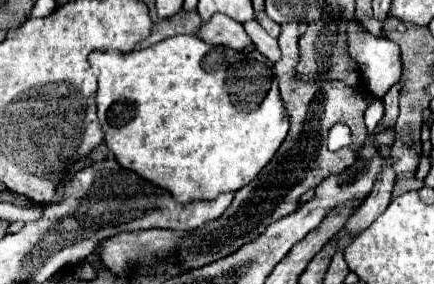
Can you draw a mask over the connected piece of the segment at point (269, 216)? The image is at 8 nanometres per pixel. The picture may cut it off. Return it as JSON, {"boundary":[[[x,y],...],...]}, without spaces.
{"boundary":[[[297,22],[281,24],[279,46],[281,46],[281,60],[275,62],[275,70],[279,76],[279,90],[283,94],[283,100],[285,100],[285,106],[289,112],[289,120],[291,120],[289,134],[283,140],[283,144],[279,146],[279,150],[275,152],[273,160],[259,172],[259,176],[251,184],[247,184],[235,192],[233,204],[223,212],[223,216],[201,226],[201,230],[193,230],[193,232],[183,236],[183,264],[185,264],[185,268],[199,268],[199,266],[211,264],[223,256],[233,254],[235,250],[239,250],[239,246],[243,246],[251,238],[257,238],[271,222],[275,222],[275,220],[291,214],[293,210],[297,210],[301,194],[315,188],[323,178],[327,178],[327,174],[339,174],[339,170],[343,170],[343,166],[351,164],[355,160],[355,152],[351,146],[345,146],[337,152],[327,150],[327,134],[335,124],[339,124],[339,122],[347,124],[351,128],[351,136],[353,136],[355,144],[363,142],[363,138],[367,134],[367,126],[363,122],[363,112],[369,104],[367,102],[369,100],[367,88],[361,84],[357,84],[353,88],[353,86],[347,86],[345,82],[339,82],[339,80],[305,80],[305,78],[299,78],[299,74],[295,72],[295,66],[299,62],[299,28],[297,28]]]}

